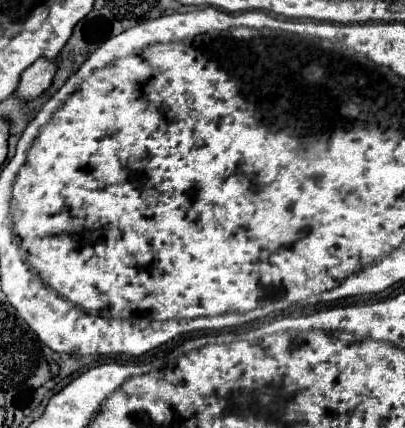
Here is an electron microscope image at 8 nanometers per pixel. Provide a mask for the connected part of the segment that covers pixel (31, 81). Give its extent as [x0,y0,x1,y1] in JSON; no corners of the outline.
[16,56,56,100]

